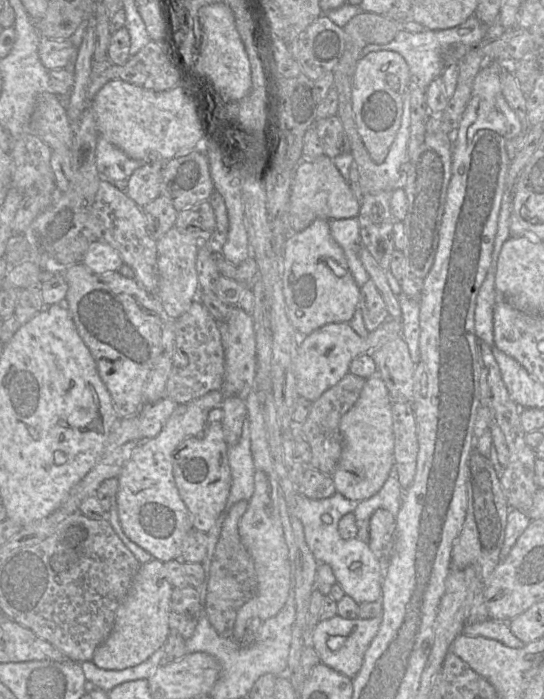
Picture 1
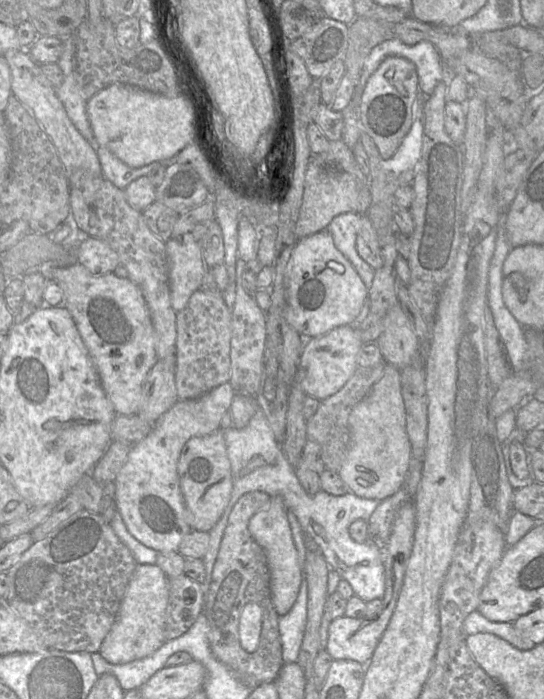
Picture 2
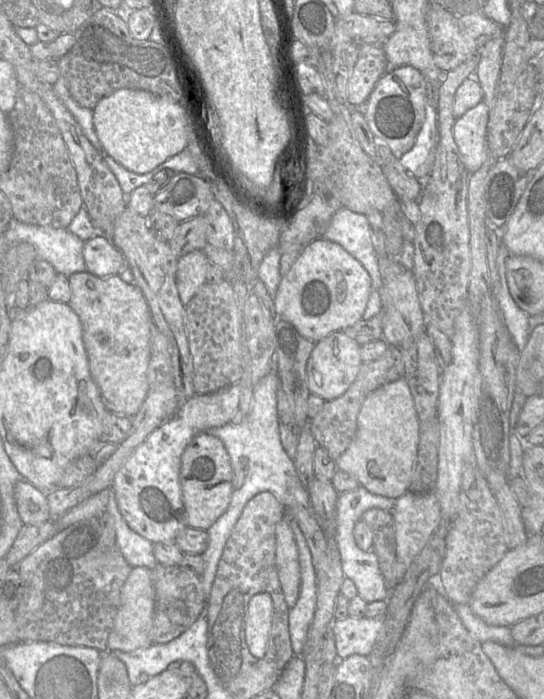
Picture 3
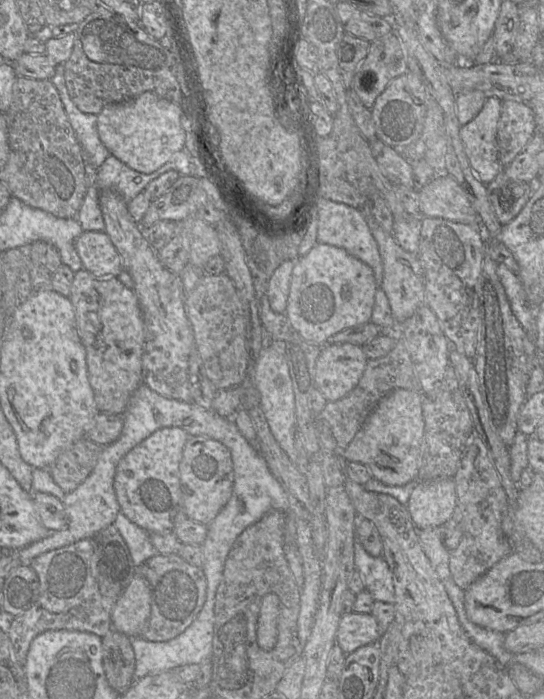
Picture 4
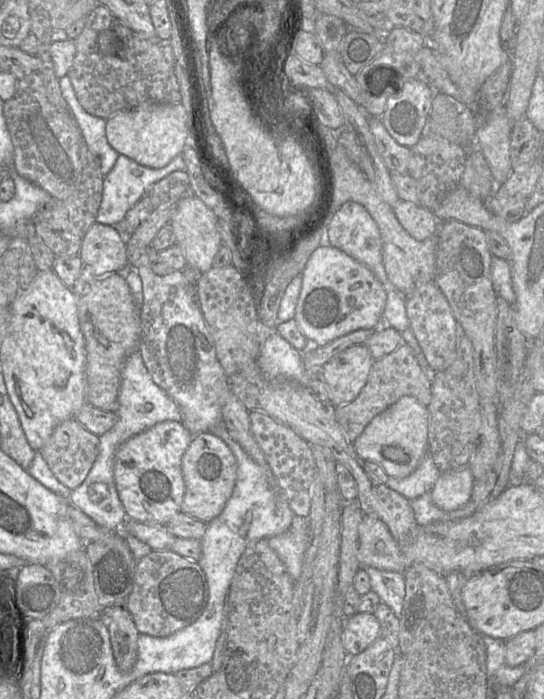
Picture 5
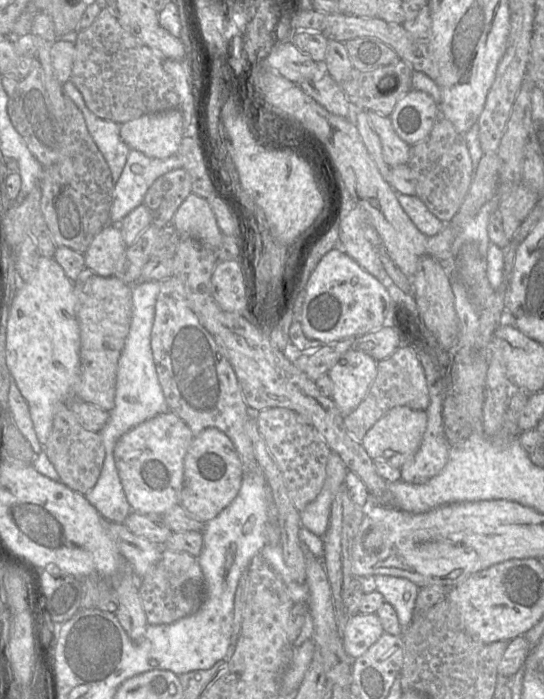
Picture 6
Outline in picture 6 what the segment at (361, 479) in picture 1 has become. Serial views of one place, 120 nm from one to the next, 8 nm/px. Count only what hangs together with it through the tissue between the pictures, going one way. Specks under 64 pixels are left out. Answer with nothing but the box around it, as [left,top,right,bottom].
[361,406,427,469]

